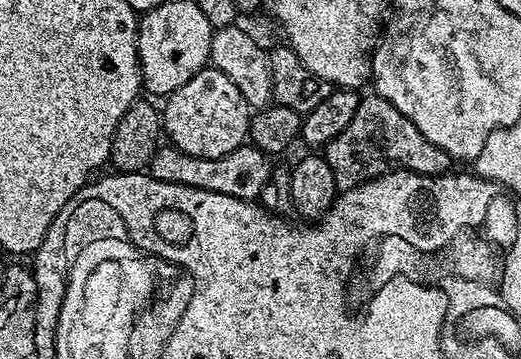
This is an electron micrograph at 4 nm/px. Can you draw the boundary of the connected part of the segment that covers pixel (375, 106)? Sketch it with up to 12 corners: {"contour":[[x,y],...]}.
{"contour":[[365,94],[322,154],[341,192],[454,160],[390,101]]}

